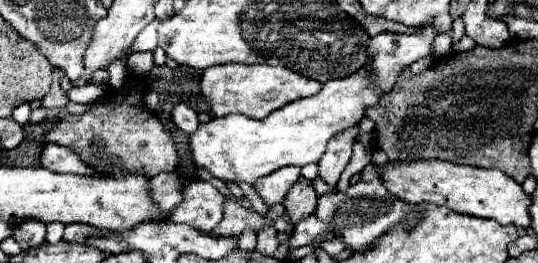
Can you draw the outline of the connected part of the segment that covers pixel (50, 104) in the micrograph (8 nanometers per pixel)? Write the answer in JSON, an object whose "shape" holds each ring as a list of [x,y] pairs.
{"shape":[[[54,68],[54,76],[52,76],[52,88],[48,92],[48,96],[42,100],[44,108],[63,108],[68,104],[68,98],[64,94],[64,90],[60,88],[60,80],[64,78],[64,72]]]}

